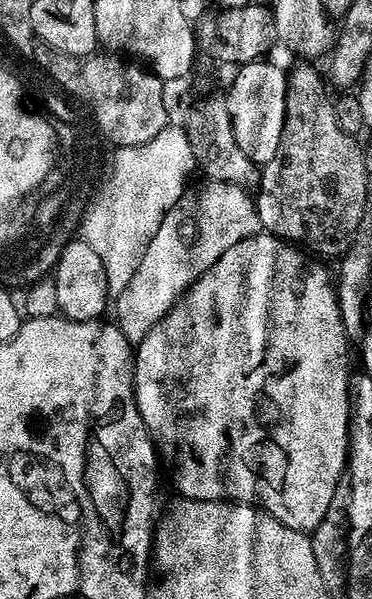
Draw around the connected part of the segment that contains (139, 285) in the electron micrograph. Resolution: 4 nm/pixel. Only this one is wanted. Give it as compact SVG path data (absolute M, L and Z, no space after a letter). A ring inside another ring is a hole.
M216 180L202 183L187 189L165 214L132 281L114 299L115 323L132 344L142 341L191 284L230 247L262 231L257 203L246 189Z

